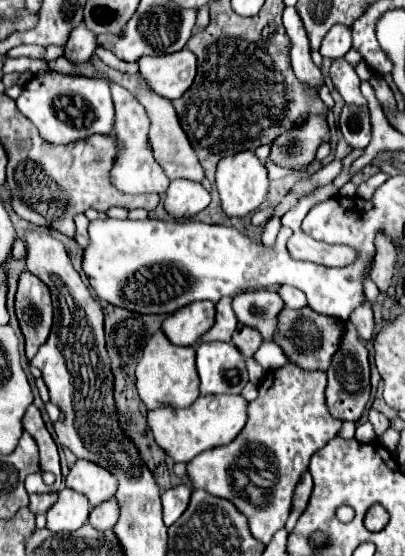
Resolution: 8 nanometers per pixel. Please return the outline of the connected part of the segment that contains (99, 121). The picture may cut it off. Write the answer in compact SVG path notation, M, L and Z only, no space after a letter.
M39 72L23 86L17 98L17 108L25 114L41 132L47 142L69 144L91 134L111 134L113 132L113 100L107 80L69 76L61 72Z

